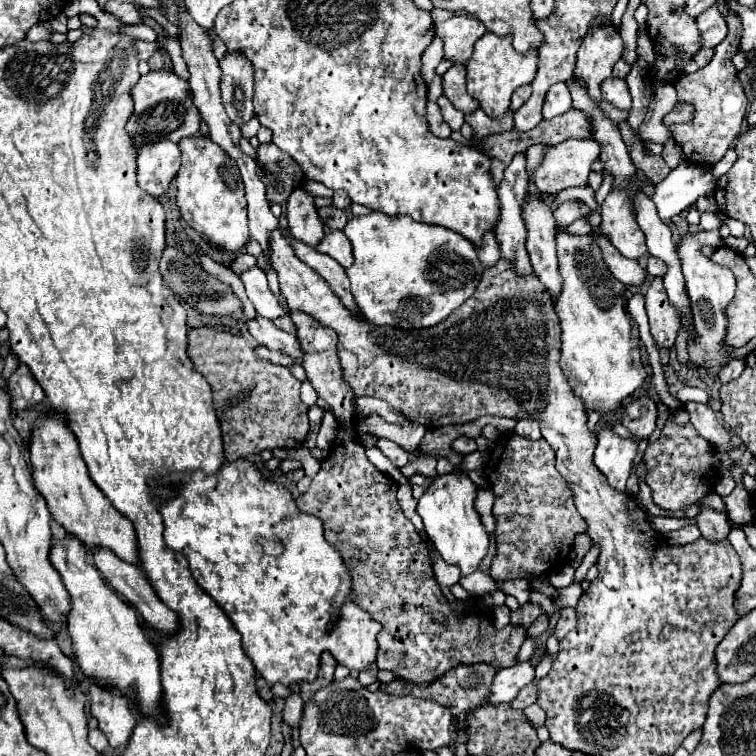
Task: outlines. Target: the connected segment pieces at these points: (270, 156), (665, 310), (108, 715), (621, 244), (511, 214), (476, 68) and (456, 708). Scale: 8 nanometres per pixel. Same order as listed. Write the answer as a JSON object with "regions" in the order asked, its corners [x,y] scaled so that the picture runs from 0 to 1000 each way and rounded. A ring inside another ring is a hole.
{"regions":[[[[361,189],[345,192],[340,197],[340,205],[343,205],[343,210],[340,210],[343,226],[356,239],[356,242],[351,242],[353,263],[358,269],[377,269],[380,261],[396,247],[396,242],[401,237],[398,221]]],[[[874,366],[864,369],[864,374],[853,390],[853,406],[856,406],[858,430],[861,430],[866,454],[872,459],[888,462],[893,456],[896,438],[898,438],[898,414],[888,403]]],[[[118,901],[118,919],[120,919],[120,946],[131,954],[131,964],[144,978],[147,988],[168,985],[173,967],[179,962],[179,943],[171,935],[171,925],[131,909],[128,903]]],[[[808,250],[795,271],[795,303],[803,316],[829,340],[845,343],[856,335],[851,306],[845,303],[829,250]]],[[[687,202],[681,205],[681,210],[676,213],[676,218],[668,224],[668,234],[660,245],[660,266],[663,266],[663,287],[660,287],[660,295],[657,295],[657,303],[655,303],[655,316],[660,321],[660,332],[663,332],[663,340],[671,343],[679,353],[681,353],[681,361],[687,361],[689,366],[692,364],[700,364],[705,361],[702,356],[702,345],[700,345],[700,337],[694,332],[694,300],[692,300],[692,290],[689,290],[689,276],[692,276],[692,263],[697,258],[697,221],[694,221],[694,205]]],[[[642,44],[631,57],[628,57],[628,67],[626,75],[618,81],[618,120],[623,128],[628,128],[636,139],[639,147],[644,147],[644,152],[655,155],[655,152],[665,152],[673,144],[673,134],[676,134],[676,123],[689,115],[689,112],[700,112],[708,104],[710,97],[710,67],[700,65],[694,70],[684,70],[676,60],[676,46],[649,46]]],[[[628,877],[628,880],[607,880],[599,882],[597,888],[591,888],[583,898],[575,898],[573,903],[560,903],[560,906],[549,906],[541,903],[536,898],[520,898],[517,903],[504,906],[507,914],[517,917],[517,919],[554,919],[560,925],[575,925],[578,930],[586,930],[599,946],[610,946],[618,938],[628,938],[644,930],[644,919],[647,919],[647,909],[649,901],[655,896],[657,885],[652,880],[642,880],[642,877]]]]}

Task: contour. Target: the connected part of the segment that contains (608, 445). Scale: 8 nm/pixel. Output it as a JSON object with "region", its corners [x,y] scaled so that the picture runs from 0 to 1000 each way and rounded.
{"region":[[[798,560],[792,573],[790,573],[790,594],[787,594],[787,618],[806,634],[808,644],[813,644],[816,649],[828,651],[829,631],[832,631],[832,623],[835,623],[835,612],[837,612],[837,604],[843,602],[843,586],[837,581],[824,581],[819,575],[811,573],[811,565],[808,560]]]}

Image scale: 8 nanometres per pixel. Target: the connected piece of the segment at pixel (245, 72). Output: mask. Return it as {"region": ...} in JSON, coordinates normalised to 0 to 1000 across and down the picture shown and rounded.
{"region":[[[311,67],[300,70],[290,89],[295,94],[292,131],[298,147],[311,165],[321,165],[335,155],[335,86],[319,67]]]}

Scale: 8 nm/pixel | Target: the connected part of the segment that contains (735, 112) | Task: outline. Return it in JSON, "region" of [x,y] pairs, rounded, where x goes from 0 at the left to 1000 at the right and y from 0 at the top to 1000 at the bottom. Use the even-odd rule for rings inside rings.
{"region":[[[964,12],[959,20],[959,30],[964,36],[962,52],[946,62],[946,73],[940,83],[914,99],[903,99],[896,104],[893,118],[901,134],[911,134],[919,139],[919,157],[914,165],[901,165],[901,168],[885,168],[888,181],[901,192],[903,205],[909,213],[919,216],[935,216],[946,218],[959,200],[970,192],[972,181],[978,181],[983,171],[983,157],[988,149],[988,128],[983,123],[980,107],[975,104],[975,91],[970,86],[970,75],[978,67],[978,52],[980,52],[980,25]]]}

